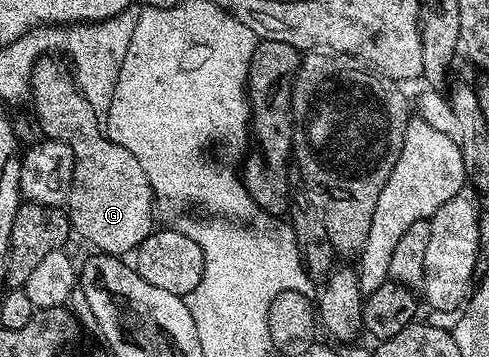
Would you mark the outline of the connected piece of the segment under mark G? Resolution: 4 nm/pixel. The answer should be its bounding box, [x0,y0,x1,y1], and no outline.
[30,56,155,257]

